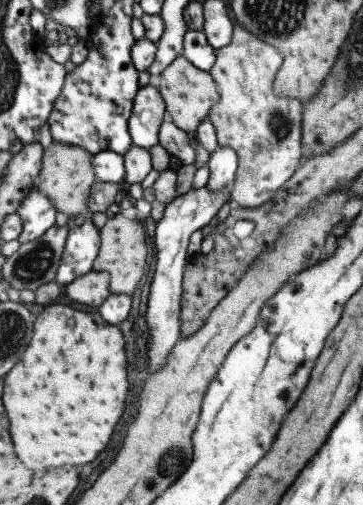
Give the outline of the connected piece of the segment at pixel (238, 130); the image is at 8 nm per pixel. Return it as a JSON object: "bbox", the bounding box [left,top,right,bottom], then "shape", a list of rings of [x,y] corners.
{"bbox":[207,22,302,208],"shape":[[[234,22],[228,46],[215,50],[215,62],[207,70],[217,88],[217,103],[207,114],[215,130],[217,144],[230,147],[237,156],[237,171],[229,187],[229,198],[233,206],[254,208],[272,197],[278,188],[292,176],[302,162],[301,112],[302,105],[292,98],[277,97],[273,91],[272,80],[282,62],[274,46],[262,44],[256,36],[240,23]]]}

